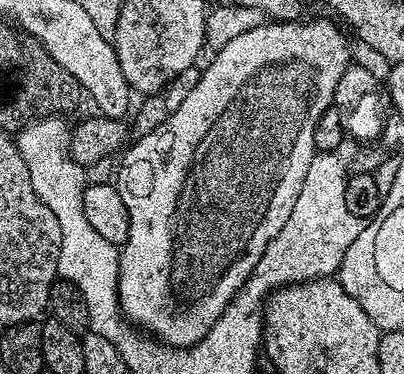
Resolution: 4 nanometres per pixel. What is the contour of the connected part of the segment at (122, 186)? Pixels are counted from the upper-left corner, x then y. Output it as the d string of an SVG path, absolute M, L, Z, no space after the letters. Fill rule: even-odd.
M302 18L295 21L262 22L255 29L247 30L217 50L213 58L209 65L200 69L199 82L180 103L179 109L170 112L155 130L151 130L145 137L134 139L124 149L120 157L121 169L115 177L117 193L119 198L123 198L123 206L127 206L129 219L127 238L119 248L117 297L121 303L121 315L130 325L144 330L171 348L189 348L208 334L211 326L219 322L223 310L227 310L238 290L250 283L249 275L257 272L259 258L263 258L263 250L267 250L271 238L275 238L275 234L283 230L287 218L291 218L291 210L295 210L295 202L299 199L299 190L303 190L303 178L307 178L307 166L311 166L317 152L315 126L319 126L319 118L328 108L334 107L335 86L339 86L343 70L347 70L351 63L351 40L329 20Z

